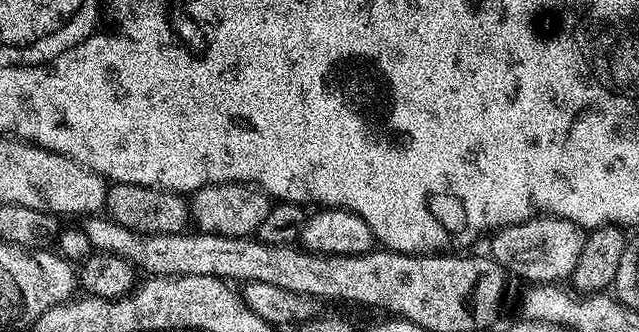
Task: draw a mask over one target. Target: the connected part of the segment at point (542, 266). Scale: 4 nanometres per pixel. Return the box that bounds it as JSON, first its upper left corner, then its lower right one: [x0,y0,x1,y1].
[490,215,585,285]

